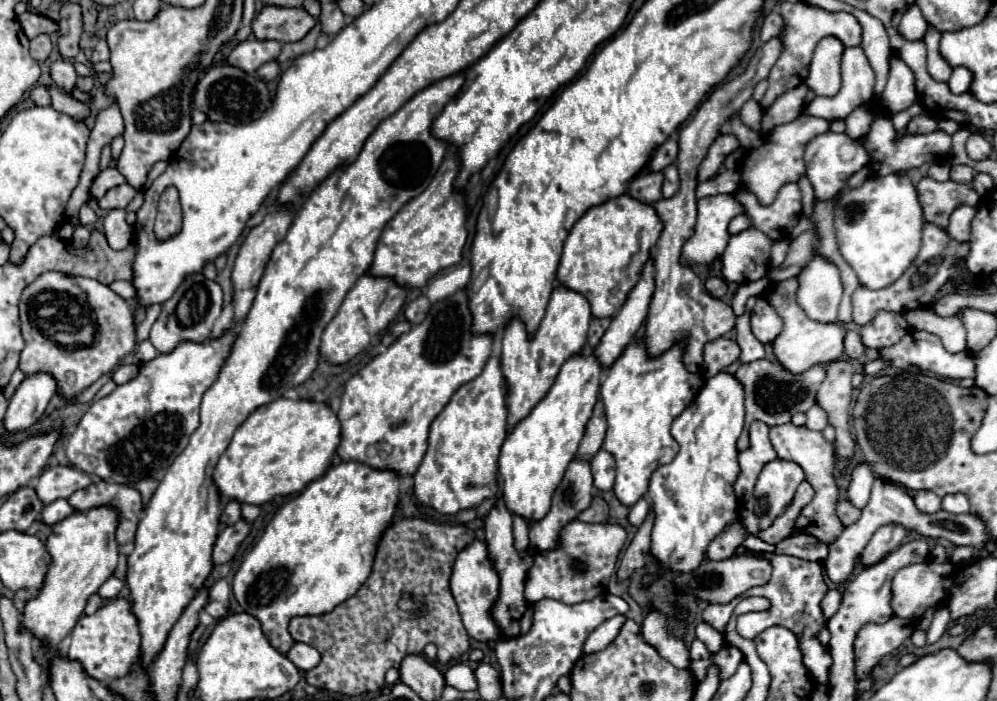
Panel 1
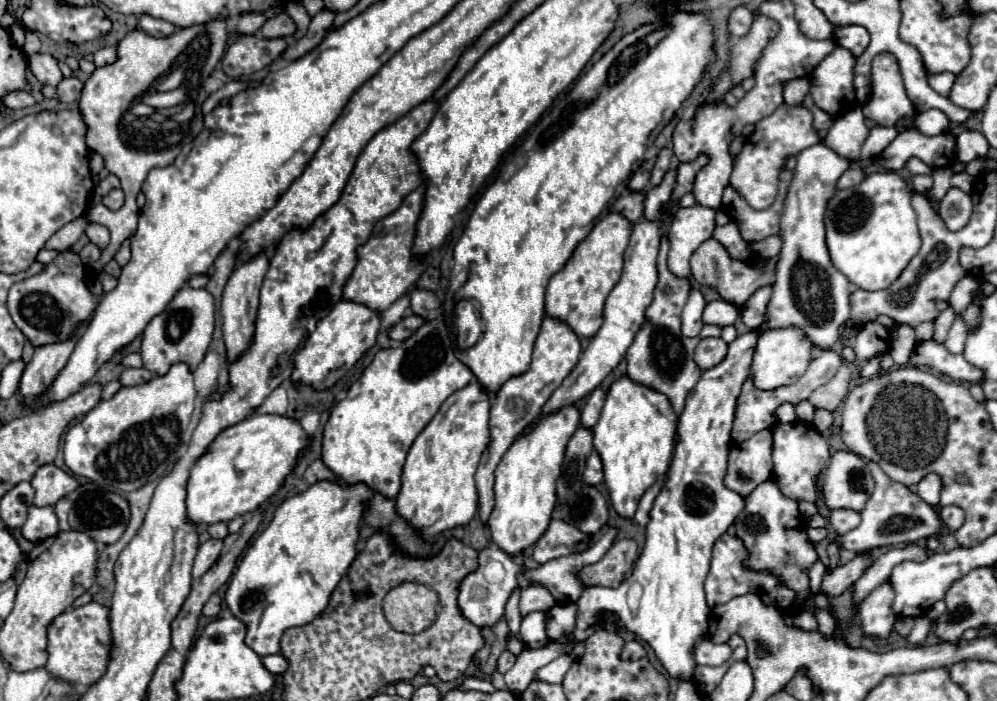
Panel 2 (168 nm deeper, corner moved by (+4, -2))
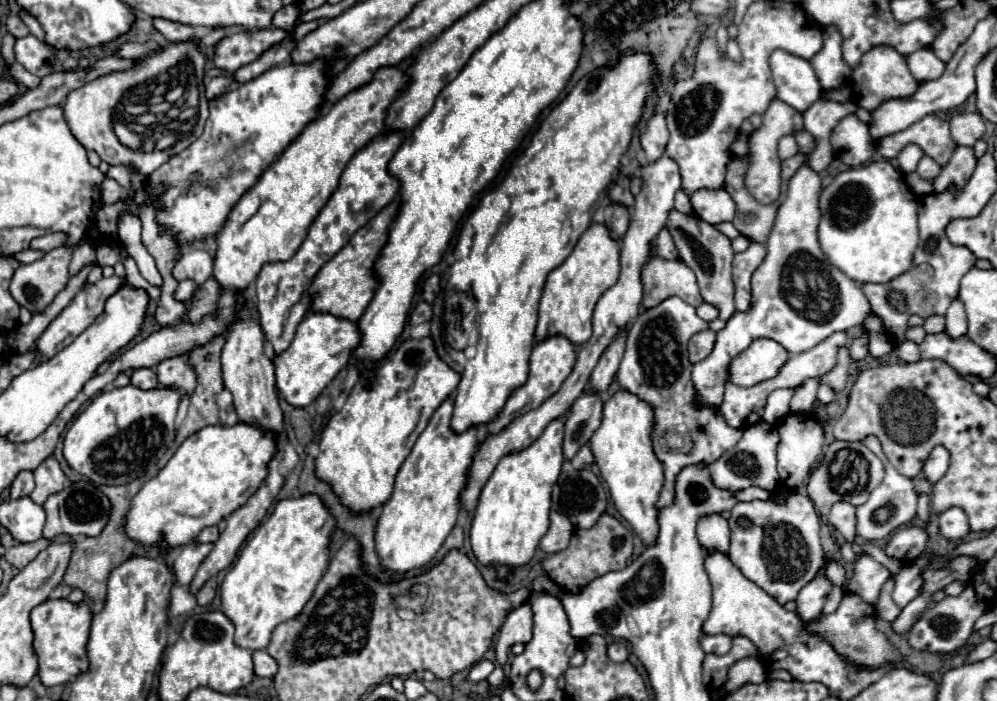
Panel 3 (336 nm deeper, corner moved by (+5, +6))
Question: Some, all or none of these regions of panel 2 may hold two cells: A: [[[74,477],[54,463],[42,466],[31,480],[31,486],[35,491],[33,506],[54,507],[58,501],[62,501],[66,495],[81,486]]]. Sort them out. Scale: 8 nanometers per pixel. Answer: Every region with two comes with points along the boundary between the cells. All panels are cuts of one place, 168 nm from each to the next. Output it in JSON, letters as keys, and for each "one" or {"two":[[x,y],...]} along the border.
{"A":"one"}

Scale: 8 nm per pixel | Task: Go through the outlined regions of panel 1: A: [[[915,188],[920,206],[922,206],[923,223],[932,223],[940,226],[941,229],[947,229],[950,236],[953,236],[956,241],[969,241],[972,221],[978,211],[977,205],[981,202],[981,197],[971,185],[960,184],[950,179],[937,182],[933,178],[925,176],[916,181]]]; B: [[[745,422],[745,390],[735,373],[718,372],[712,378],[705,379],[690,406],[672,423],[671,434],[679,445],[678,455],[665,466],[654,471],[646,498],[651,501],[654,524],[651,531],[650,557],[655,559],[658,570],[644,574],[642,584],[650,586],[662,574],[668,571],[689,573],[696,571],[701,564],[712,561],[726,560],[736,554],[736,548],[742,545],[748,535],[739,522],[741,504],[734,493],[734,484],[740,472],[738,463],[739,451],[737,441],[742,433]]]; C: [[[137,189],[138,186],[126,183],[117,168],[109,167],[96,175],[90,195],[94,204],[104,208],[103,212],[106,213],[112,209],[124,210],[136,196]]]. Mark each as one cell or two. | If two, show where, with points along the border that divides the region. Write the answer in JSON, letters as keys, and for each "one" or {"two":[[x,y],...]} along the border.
{"A":{"two":[[976,206],[971,204],[959,205],[949,215],[947,228]]},"B":{"two":[[738,519],[732,521],[709,543],[705,551],[709,559]]},"C":{"two":[[125,183],[112,187],[102,197],[94,199]]}}

